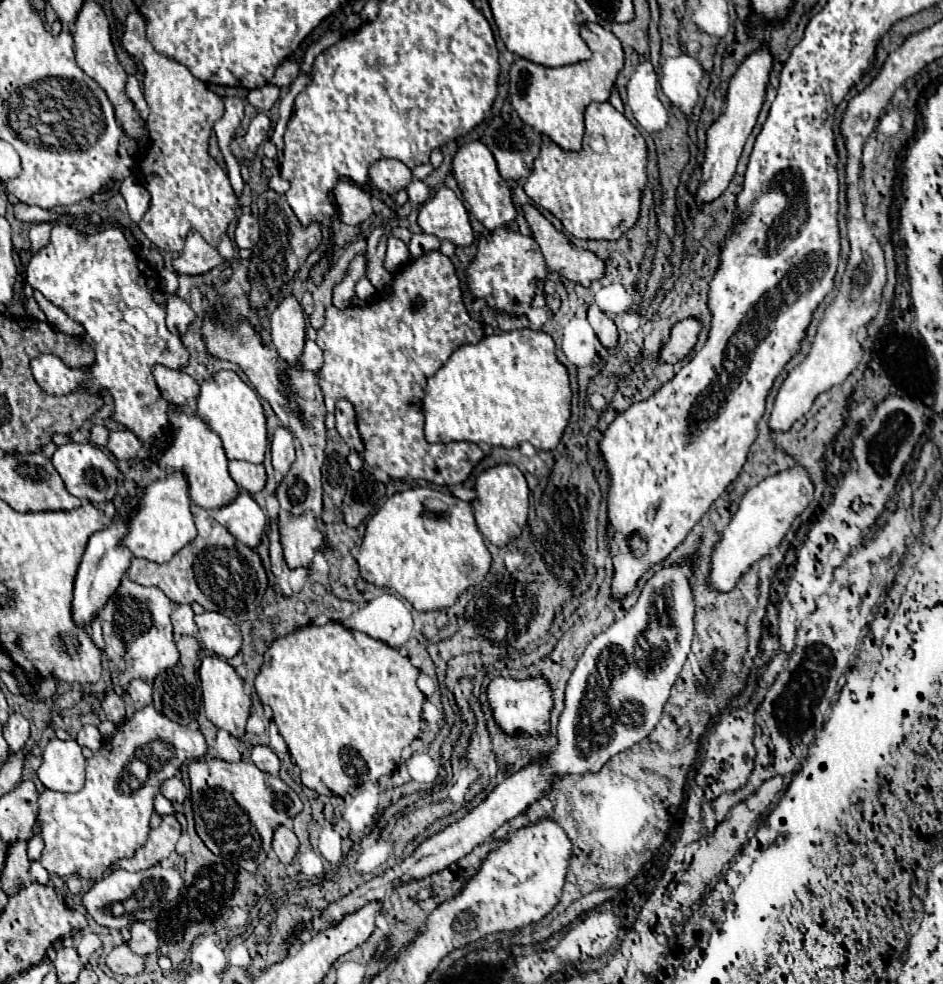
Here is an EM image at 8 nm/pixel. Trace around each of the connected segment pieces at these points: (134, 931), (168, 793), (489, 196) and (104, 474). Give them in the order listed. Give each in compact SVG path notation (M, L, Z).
M133 922L131 924L131 940L129 948L137 956L147 956L157 952L157 934L145 924L145 922Z
M169 778L161 784L161 794L171 802L183 802L187 798L187 788L179 778Z
M469 142L453 158L453 176L459 184L459 190L463 192L463 200L467 210L489 230L497 230L499 226L507 226L517 218L517 210L511 200L511 190L507 188L507 182L499 176L495 158L491 150L483 142Z
M65 444L59 446L57 452L53 454L53 466L57 468L59 476L63 478L67 490L81 498L81 500L89 500L93 504L101 504L107 500L113 500L113 496L117 494L117 478L119 478L119 470L117 466L93 444Z

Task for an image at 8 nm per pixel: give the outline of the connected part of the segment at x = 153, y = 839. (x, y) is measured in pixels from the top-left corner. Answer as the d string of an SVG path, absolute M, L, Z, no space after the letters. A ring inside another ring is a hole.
M163 816L159 828L149 832L147 844L131 860L121 860L119 864L113 864L111 870L125 868L129 872L137 872L137 870L145 870L149 866L155 866L157 862L171 856L179 836L181 836L181 824L177 822L177 818L175 816Z

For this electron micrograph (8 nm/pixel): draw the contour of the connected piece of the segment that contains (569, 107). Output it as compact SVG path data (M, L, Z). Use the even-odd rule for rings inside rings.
M583 24L581 38L587 42L587 46L593 52L593 58L587 62L547 68L525 58L515 58L509 72L509 82L511 82L509 100L517 116L525 124L529 124L535 132L545 134L551 142L555 142L559 148L567 152L581 150L581 140L585 132L585 122L583 122L585 108L591 102L609 100L617 74L623 68L623 48L619 44L619 38L611 30L599 24ZM589 32L593 34L597 32L601 36L589 36Z

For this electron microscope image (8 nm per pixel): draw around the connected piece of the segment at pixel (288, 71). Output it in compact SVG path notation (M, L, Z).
M285 60L285 62L277 68L271 84L275 84L275 86L280 88L291 86L291 82L297 78L297 74L299 74L299 64L297 64L297 62L291 62L291 60Z

